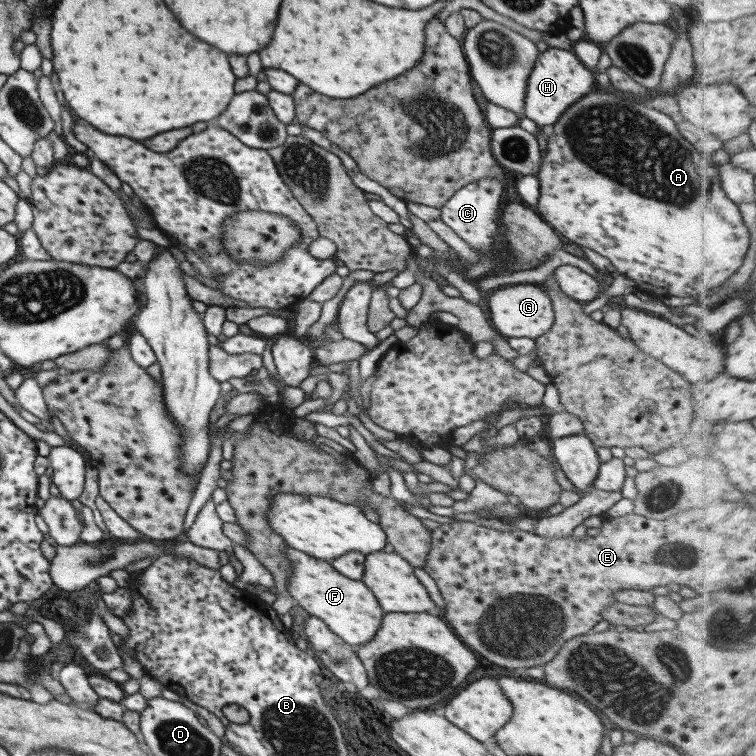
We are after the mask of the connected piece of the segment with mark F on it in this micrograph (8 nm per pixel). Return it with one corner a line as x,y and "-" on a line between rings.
291,547
284,548
284,558
288,560
292,572
286,580
287,593
295,600
297,613
319,618
333,634
353,647
373,638
384,612
361,581
351,580
339,574
329,562

